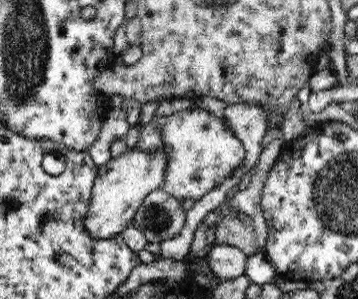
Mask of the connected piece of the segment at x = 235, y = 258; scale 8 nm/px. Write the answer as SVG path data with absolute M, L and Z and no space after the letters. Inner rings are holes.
M216 244L210 248L207 253L208 263L220 281L245 275L248 254L231 245Z

